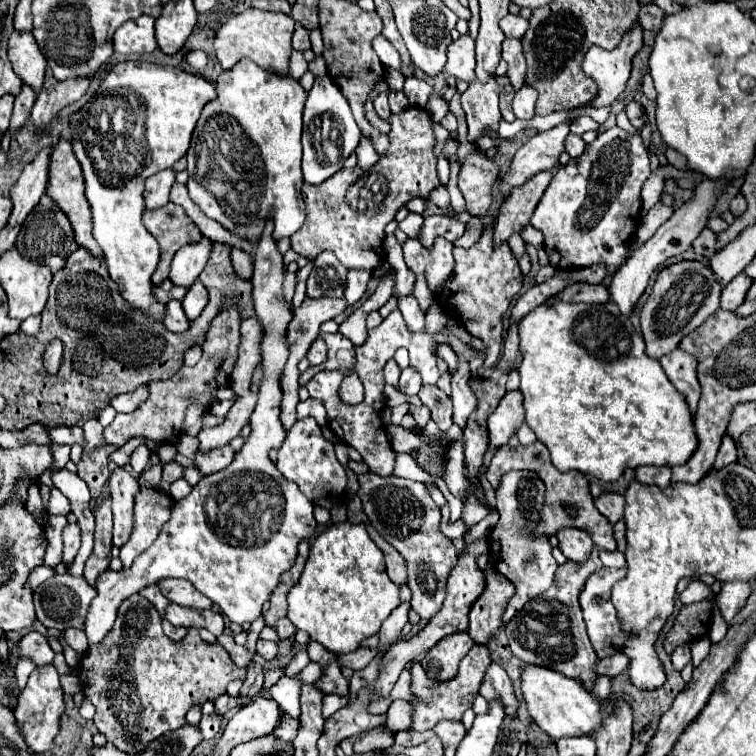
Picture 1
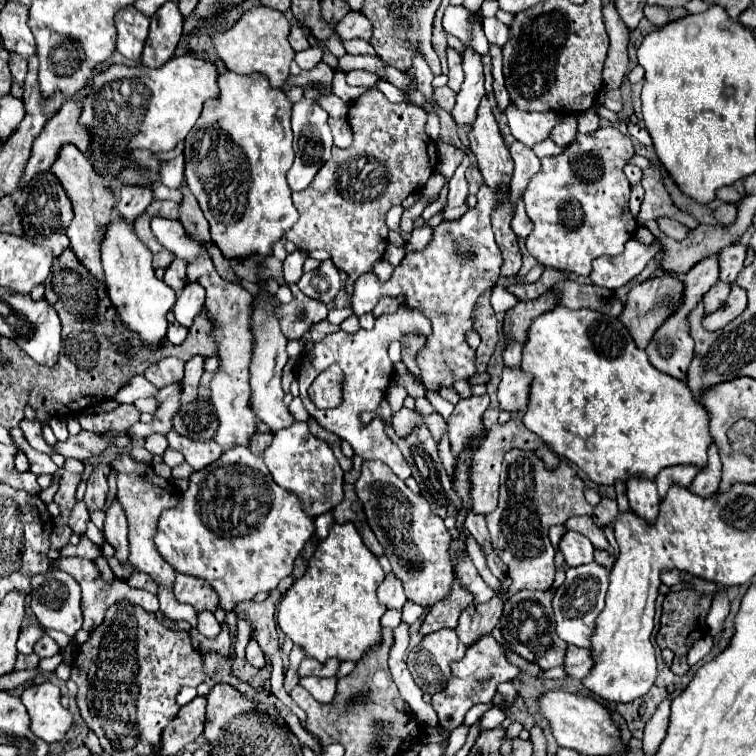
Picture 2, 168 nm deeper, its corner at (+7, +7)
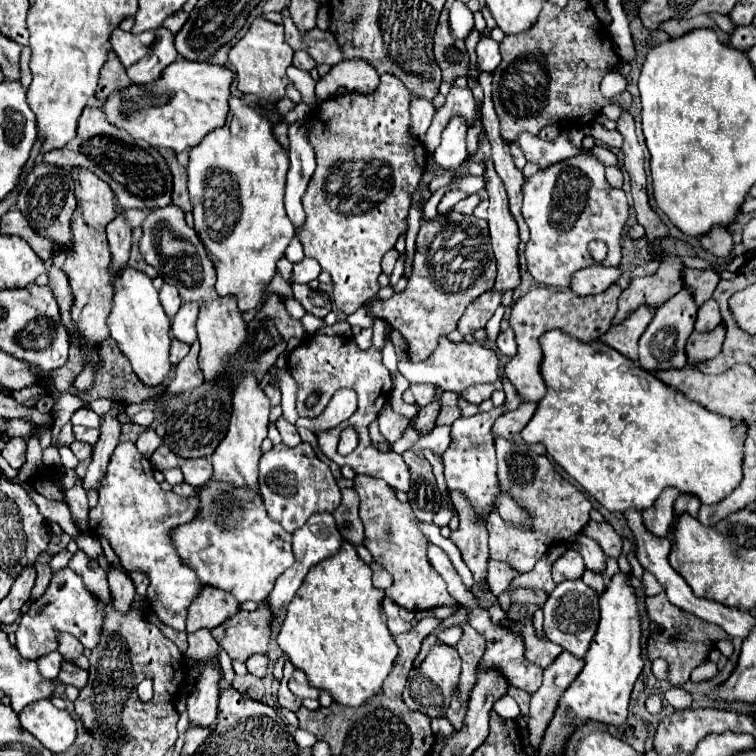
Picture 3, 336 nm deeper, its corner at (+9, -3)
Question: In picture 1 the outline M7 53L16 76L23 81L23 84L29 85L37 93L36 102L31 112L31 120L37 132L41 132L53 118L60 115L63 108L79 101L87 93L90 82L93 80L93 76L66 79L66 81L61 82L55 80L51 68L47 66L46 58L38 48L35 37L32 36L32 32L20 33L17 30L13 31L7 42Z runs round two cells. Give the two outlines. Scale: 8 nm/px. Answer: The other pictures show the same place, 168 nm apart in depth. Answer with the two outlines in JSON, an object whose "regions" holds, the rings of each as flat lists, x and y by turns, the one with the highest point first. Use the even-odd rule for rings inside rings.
{"regions":[[[13,31,7,42,7,53,16,76,40,94,48,66,32,32]],[[51,68,45,71,45,79,40,94,36,96,36,102,32,108,31,120,35,125,35,130,41,130,49,124,57,115,62,113,63,108,71,105,87,93,90,77,77,77,66,79,66,81,57,81,54,78]]]}

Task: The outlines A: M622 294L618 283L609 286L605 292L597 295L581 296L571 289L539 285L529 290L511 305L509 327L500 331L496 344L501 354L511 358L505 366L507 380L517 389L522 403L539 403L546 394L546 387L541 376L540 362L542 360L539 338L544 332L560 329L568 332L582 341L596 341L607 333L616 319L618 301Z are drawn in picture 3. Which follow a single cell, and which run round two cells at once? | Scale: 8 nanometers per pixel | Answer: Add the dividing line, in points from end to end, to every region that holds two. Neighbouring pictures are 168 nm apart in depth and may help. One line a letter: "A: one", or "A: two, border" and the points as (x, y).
A: two, border (509, 326), (517, 346), (512, 358)

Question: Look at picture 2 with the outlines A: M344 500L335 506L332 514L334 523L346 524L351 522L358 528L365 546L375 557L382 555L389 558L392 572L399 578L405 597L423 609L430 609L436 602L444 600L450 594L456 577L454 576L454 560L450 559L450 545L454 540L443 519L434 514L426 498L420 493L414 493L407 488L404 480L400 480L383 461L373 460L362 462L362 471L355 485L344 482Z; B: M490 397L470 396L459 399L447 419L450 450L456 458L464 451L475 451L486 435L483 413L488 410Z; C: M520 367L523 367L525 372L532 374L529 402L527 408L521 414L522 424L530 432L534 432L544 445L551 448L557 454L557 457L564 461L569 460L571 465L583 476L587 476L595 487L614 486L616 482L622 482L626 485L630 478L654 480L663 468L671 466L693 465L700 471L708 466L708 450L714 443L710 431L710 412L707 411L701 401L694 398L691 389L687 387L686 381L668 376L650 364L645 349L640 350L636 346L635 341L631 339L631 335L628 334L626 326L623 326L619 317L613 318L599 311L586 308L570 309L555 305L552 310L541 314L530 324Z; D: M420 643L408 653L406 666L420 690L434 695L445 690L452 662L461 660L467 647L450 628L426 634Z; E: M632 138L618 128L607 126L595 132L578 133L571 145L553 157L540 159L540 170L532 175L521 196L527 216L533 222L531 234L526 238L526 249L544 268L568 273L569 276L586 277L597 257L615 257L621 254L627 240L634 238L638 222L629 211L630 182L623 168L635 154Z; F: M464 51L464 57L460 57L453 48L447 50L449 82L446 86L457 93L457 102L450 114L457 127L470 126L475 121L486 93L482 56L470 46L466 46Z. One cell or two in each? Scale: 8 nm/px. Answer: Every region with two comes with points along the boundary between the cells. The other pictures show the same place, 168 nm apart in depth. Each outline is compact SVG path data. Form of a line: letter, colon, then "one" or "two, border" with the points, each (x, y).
A: two, border (354, 485), (356, 495), (362, 504), (366, 522), (384, 554)
B: one
C: one
D: one
E: one
F: two, border (462, 57), (461, 68), (463, 78), (457, 93)

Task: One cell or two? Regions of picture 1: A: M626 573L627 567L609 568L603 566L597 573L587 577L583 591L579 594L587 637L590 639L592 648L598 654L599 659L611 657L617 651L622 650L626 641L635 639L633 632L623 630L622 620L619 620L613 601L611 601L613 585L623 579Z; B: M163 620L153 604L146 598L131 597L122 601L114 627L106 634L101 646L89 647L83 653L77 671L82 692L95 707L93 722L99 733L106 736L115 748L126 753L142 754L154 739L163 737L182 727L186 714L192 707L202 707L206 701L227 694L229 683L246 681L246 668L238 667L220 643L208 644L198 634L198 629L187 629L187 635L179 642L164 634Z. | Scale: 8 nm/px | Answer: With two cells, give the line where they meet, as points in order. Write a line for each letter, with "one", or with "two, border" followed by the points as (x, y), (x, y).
A: one
B: one

